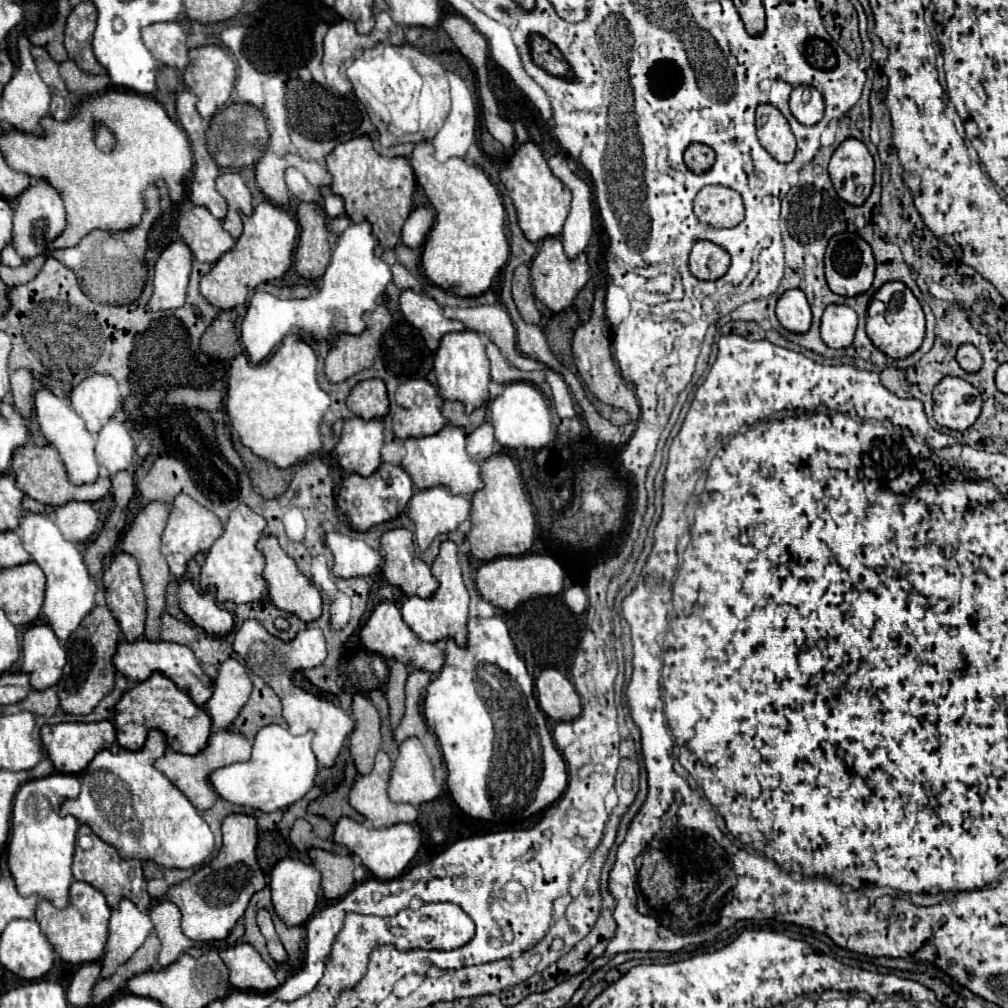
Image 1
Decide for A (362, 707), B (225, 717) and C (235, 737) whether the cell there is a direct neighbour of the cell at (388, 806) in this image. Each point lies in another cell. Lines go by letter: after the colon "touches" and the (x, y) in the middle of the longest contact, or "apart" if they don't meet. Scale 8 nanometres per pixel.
A: touches (372, 764)
B: apart
C: apart

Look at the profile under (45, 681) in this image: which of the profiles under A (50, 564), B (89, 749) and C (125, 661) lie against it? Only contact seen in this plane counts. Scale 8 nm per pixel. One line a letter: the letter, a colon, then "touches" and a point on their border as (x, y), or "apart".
A: touches (54, 633)
B: apart
C: apart

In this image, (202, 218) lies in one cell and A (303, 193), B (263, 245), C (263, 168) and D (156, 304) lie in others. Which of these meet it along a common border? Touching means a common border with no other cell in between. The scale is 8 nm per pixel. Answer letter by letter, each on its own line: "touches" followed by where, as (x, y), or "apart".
A: apart
B: touches (224, 252)
C: apart
D: touches (188, 247)

